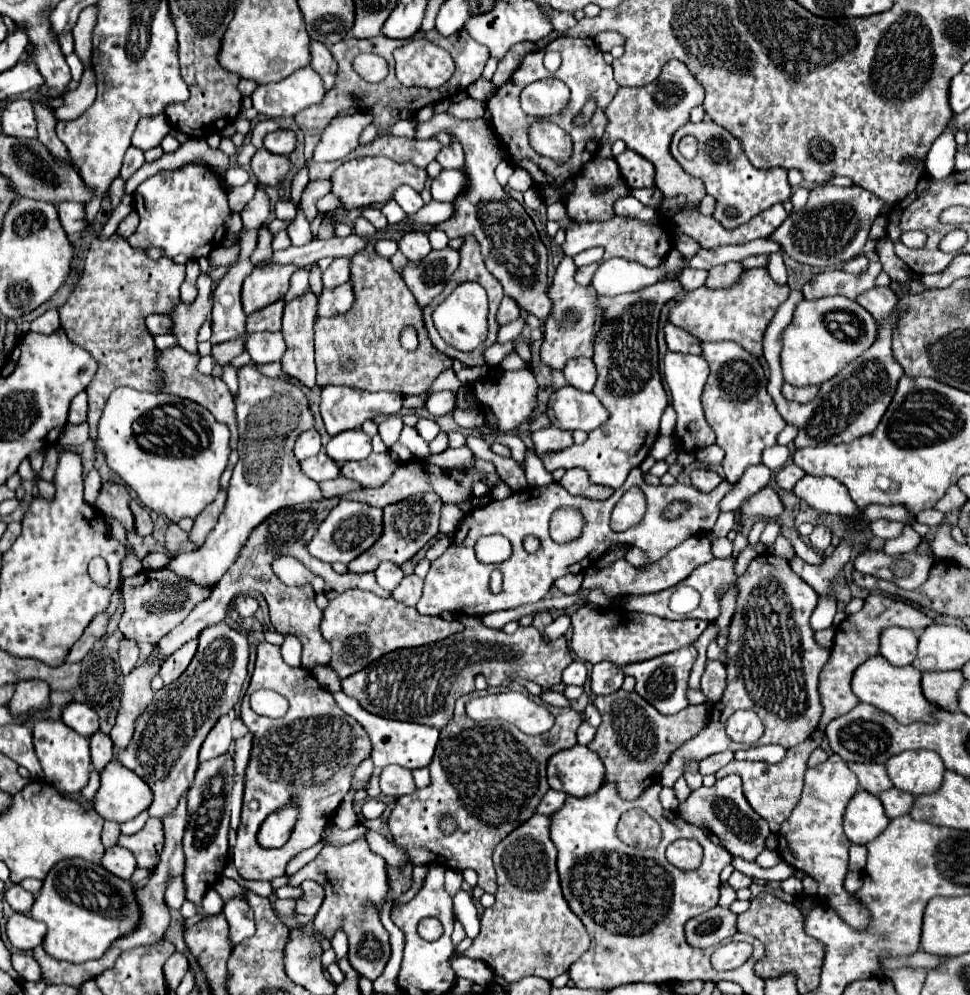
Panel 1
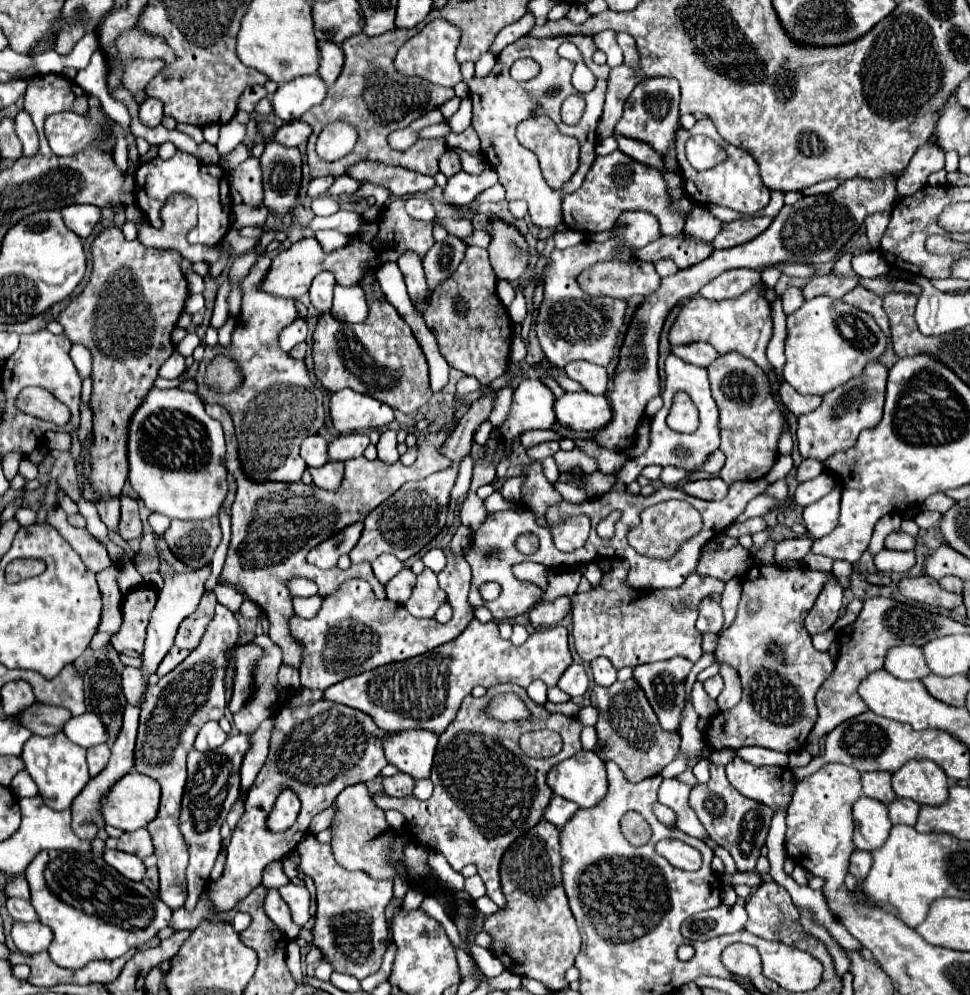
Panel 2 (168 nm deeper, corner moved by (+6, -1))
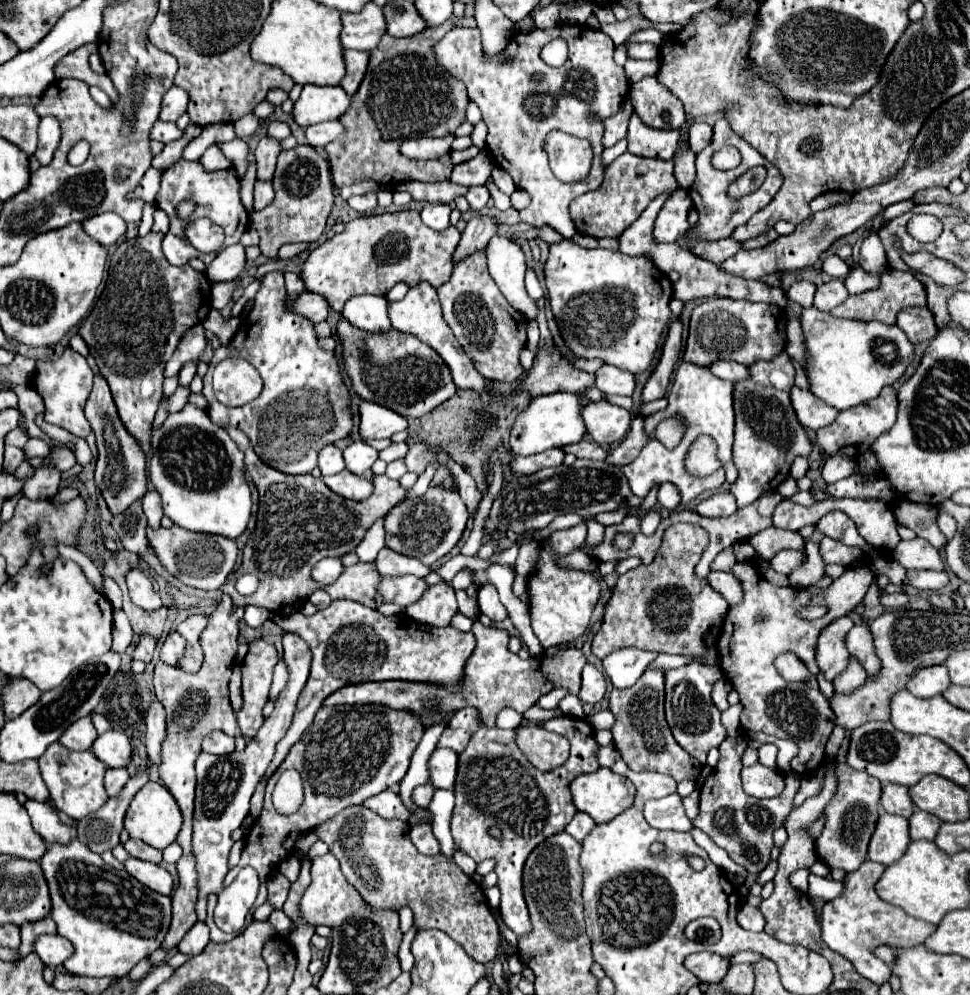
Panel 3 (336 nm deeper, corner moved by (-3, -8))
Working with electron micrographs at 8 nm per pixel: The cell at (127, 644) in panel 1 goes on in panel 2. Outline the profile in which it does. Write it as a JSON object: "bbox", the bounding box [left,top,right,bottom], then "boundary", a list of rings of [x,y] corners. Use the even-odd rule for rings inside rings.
{"bbox":[122,667,146,705],"boundary":[[[124,667],[124,671],[122,671],[122,689],[124,689],[124,695],[126,695],[128,703],[138,705],[142,701],[144,689],[146,689],[146,683],[142,679],[142,671],[138,671],[134,667]]]}

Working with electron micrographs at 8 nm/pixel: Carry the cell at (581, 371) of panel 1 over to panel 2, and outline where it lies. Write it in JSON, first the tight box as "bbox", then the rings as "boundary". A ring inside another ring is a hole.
{"bbox":[566,361,608,395],"boundary":[[[572,361],[566,367],[566,375],[584,385],[588,393],[604,395],[608,389],[608,373],[604,367],[588,361]]]}

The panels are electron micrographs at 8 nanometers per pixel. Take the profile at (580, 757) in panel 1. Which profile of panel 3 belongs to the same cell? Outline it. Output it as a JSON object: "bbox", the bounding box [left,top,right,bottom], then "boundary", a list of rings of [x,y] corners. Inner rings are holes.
{"bbox":[569,768,635,824],"boundary":[[[609,768],[577,776],[569,790],[577,810],[589,814],[597,824],[613,820],[619,812],[633,804],[635,796],[633,784]]]}

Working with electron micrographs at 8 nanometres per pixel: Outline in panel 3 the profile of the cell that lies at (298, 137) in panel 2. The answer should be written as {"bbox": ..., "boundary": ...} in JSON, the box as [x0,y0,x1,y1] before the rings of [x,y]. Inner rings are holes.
{"bbox":[305,120,343,148],"boundary":[[[329,120],[329,122],[321,122],[321,124],[313,124],[313,126],[305,128],[305,138],[307,138],[309,146],[323,148],[331,140],[335,140],[341,132],[343,132],[341,122],[339,120]]]}

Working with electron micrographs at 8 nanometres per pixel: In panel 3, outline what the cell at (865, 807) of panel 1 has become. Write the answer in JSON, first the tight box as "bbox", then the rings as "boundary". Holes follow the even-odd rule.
{"bbox":[869,814,909,864],"boundary":[[[881,814],[875,832],[869,842],[869,860],[879,864],[893,864],[899,860],[909,846],[909,822],[903,816]]]}

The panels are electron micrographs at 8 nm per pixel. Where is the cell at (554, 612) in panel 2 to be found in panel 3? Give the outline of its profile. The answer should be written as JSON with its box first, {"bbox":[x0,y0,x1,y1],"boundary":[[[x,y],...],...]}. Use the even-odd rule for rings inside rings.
{"bbox":[527,522,599,650],"boundary":[[[581,522],[569,530],[555,530],[549,538],[549,546],[541,546],[541,560],[533,568],[527,588],[531,596],[529,612],[531,612],[531,628],[539,638],[541,646],[547,650],[551,646],[565,646],[577,640],[589,626],[591,610],[599,598],[599,580],[593,574],[583,572],[567,572],[561,570],[553,554],[571,554],[587,536],[587,526]]]}

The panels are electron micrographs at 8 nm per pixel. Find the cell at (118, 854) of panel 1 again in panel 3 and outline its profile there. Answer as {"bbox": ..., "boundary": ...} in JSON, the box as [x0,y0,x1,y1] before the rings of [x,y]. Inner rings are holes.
{"bbox":[125,858,173,894],"boundary":[[[129,858],[125,862],[125,870],[133,878],[137,878],[143,886],[147,886],[155,892],[161,892],[161,894],[171,894],[173,878],[159,864],[149,864],[149,862],[143,862],[143,860],[137,860],[137,858]]]}

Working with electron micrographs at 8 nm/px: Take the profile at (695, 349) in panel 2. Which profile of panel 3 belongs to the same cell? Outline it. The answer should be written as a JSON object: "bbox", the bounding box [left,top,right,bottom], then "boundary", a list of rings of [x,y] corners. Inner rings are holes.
{"bbox":[709,360,749,382],"boundary":[[[717,360],[713,364],[709,364],[709,370],[719,376],[721,380],[729,380],[729,382],[737,382],[749,376],[747,366],[737,364],[737,362],[727,362],[727,360]]]}

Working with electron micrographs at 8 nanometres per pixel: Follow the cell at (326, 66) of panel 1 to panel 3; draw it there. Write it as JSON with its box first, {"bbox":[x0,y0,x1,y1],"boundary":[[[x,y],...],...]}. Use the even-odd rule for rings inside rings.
{"bbox":[339,50,369,96],"boundary":[[[345,50],[343,58],[345,58],[345,76],[343,76],[339,86],[345,92],[349,92],[349,96],[351,96],[357,90],[357,86],[361,84],[361,76],[365,74],[369,54],[359,52],[359,50]]]}

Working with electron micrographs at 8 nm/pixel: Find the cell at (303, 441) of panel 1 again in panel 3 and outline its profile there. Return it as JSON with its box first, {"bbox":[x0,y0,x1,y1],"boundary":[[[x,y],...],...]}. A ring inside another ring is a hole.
{"bbox":[319,444,345,474],"boundary":[[[329,444],[325,446],[321,452],[319,452],[319,468],[325,474],[337,474],[345,468],[343,464],[343,452],[335,446],[335,444]]]}

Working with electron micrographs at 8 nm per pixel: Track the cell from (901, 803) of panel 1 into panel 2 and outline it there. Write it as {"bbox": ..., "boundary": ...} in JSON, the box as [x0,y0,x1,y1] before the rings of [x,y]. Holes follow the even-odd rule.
{"bbox":[888,799,920,827],"boundary":[[[896,799],[896,801],[888,803],[888,811],[890,811],[890,819],[892,819],[894,825],[914,827],[916,821],[918,821],[920,805],[912,799]]]}

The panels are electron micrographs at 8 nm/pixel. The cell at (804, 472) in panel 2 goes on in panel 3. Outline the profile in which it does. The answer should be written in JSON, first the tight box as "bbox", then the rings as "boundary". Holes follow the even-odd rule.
{"bbox":[821,456,857,484],"boundary":[[[833,456],[833,458],[827,458],[827,462],[821,470],[821,476],[827,484],[833,484],[837,480],[843,480],[843,478],[851,476],[855,466],[857,466],[855,460],[845,460],[843,456]]]}

